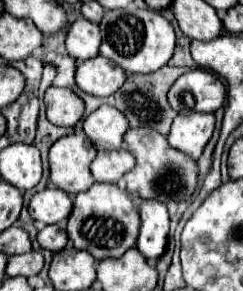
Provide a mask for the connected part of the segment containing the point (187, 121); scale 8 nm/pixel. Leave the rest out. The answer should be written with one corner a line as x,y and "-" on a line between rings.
212,113
206,115
178,115
172,123
168,143
178,151
184,151
192,159
198,159
214,133
216,119

